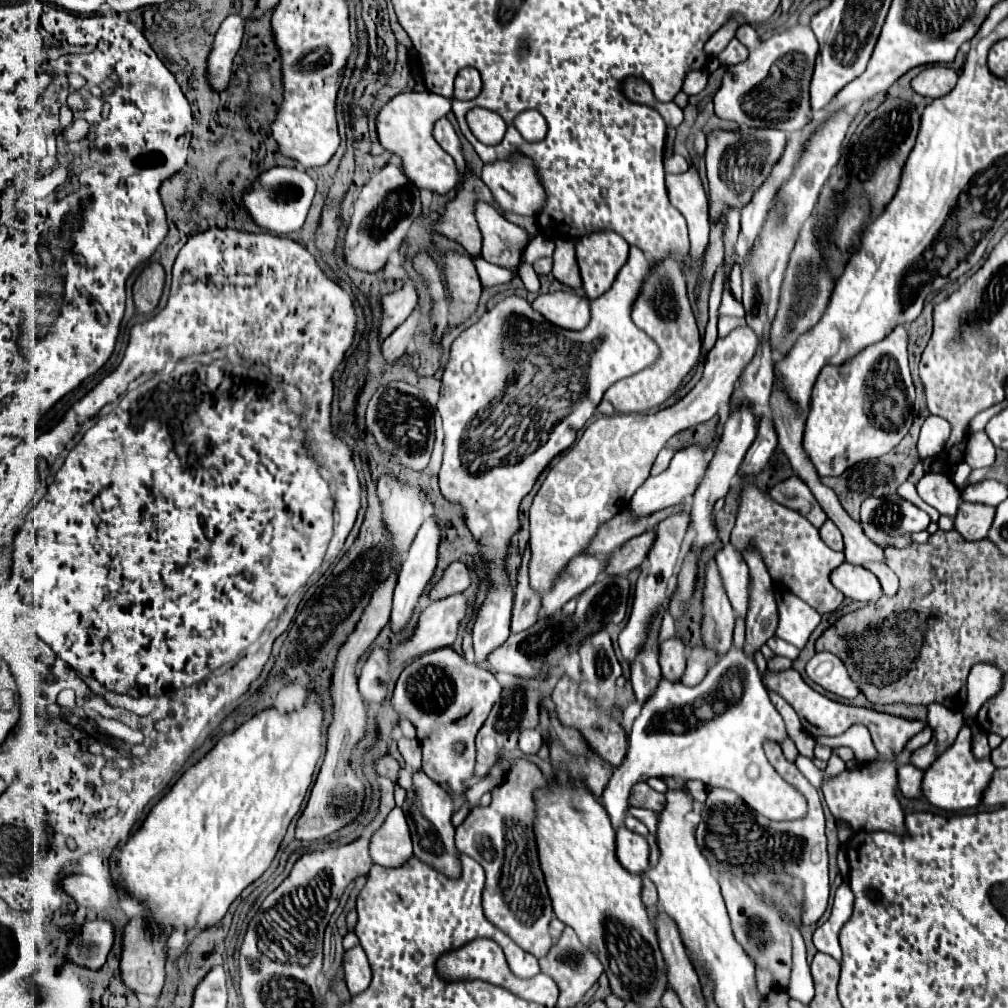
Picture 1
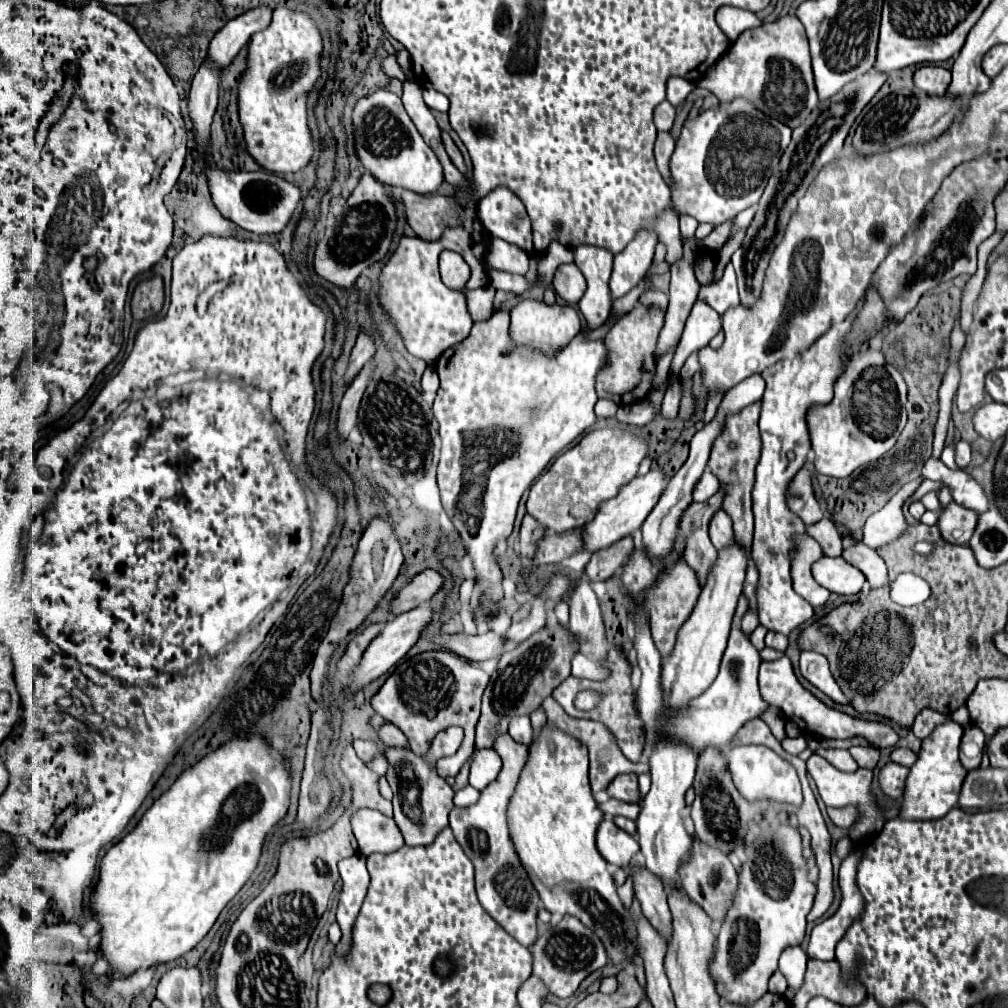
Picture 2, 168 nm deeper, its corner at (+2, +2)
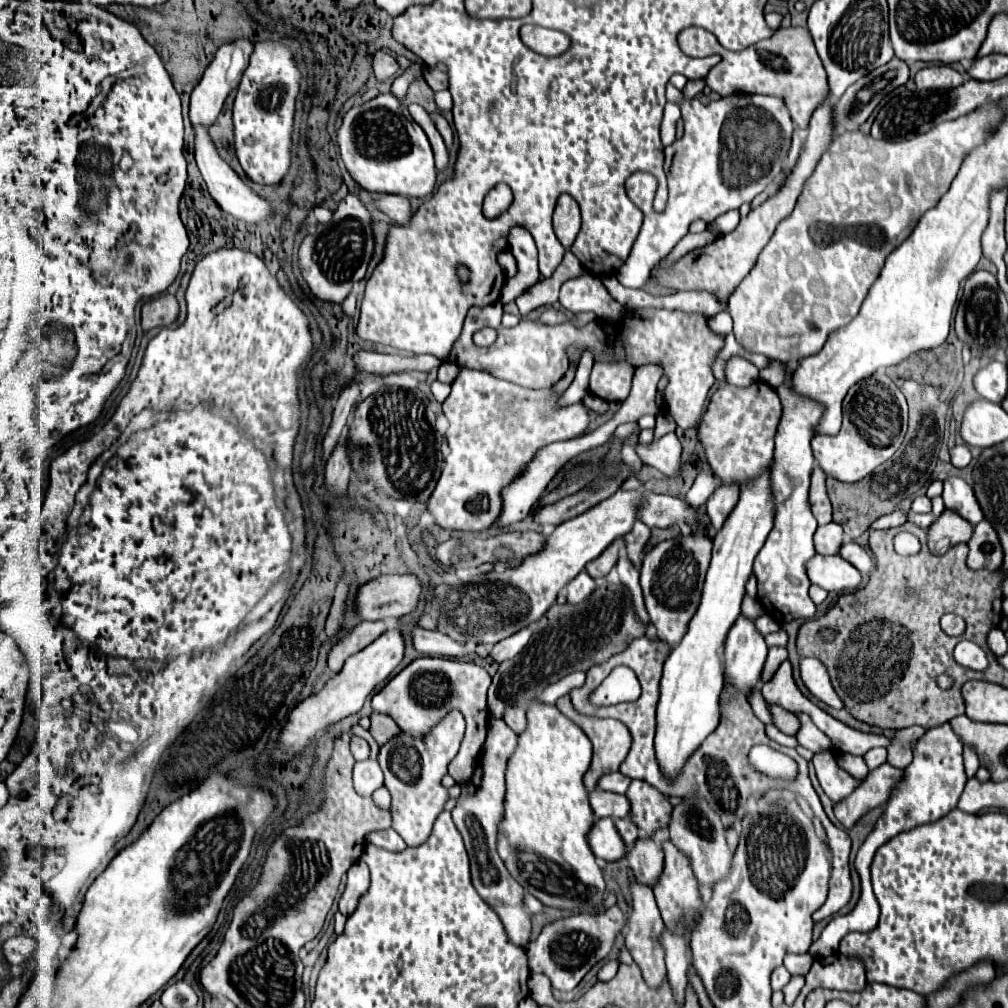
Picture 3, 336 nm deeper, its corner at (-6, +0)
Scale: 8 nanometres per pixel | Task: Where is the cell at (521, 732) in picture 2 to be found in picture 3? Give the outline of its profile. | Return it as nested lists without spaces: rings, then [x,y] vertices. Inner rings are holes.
[[[518,705],[506,707],[502,719],[504,719],[516,733],[520,733],[522,727],[526,727],[526,711],[524,711],[522,707],[518,707]]]

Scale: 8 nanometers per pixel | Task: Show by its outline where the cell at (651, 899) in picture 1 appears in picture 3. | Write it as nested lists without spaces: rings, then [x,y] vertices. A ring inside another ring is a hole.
[[[616,905],[602,915],[582,913],[558,919],[546,925],[536,941],[526,945],[528,967],[542,969],[540,973],[544,973],[550,979],[552,987],[572,991],[580,983],[580,979],[590,971],[590,967],[610,953],[614,937],[620,933],[622,925],[624,925],[624,913]]]

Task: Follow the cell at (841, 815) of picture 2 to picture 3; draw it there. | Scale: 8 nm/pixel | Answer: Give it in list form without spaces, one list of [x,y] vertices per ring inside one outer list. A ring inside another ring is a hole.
[[[882,763],[870,771],[846,799],[834,805],[836,819],[844,827],[852,827],[868,809],[874,809],[888,801],[890,789],[900,781],[900,775],[902,771],[888,763]]]

